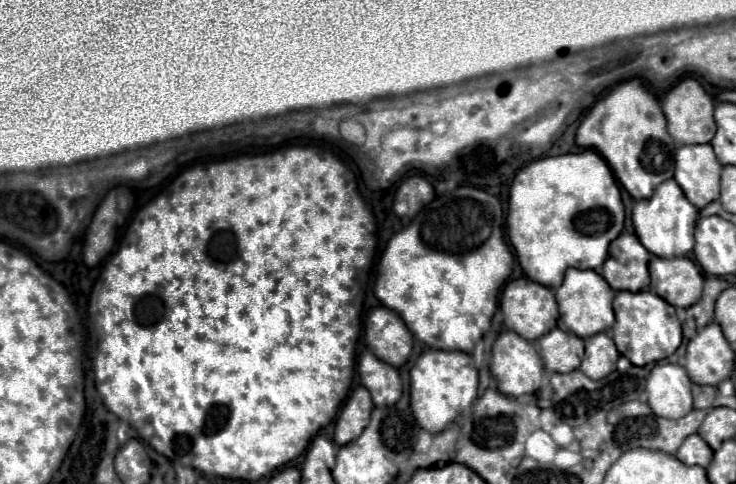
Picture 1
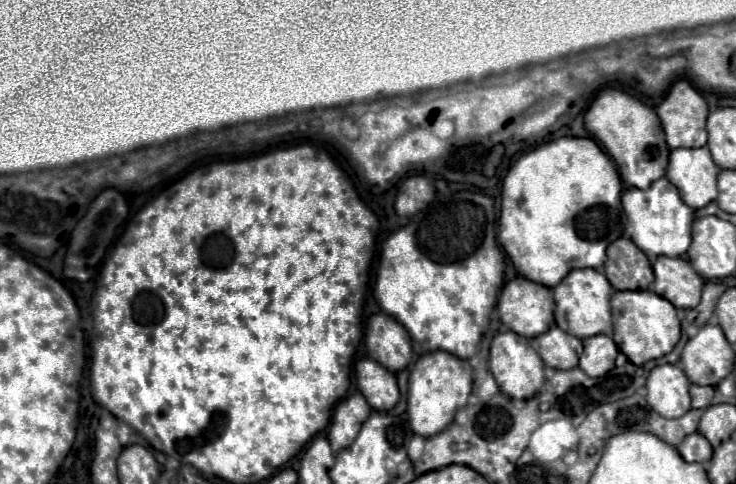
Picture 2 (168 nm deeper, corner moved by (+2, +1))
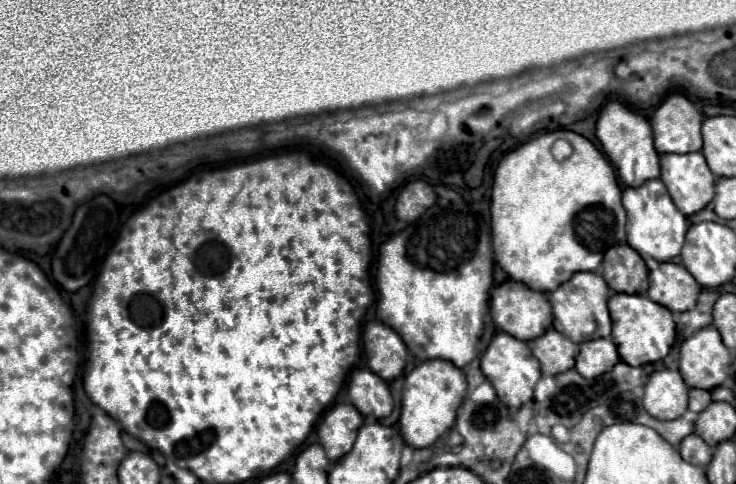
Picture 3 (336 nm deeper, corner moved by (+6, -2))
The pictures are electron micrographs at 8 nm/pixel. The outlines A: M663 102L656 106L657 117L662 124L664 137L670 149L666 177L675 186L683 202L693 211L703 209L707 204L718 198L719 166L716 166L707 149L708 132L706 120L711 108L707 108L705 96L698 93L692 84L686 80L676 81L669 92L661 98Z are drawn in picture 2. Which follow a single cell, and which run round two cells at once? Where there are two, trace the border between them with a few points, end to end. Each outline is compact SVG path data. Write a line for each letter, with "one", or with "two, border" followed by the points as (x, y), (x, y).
A: two, border (705, 146), (677, 147), (670, 150)

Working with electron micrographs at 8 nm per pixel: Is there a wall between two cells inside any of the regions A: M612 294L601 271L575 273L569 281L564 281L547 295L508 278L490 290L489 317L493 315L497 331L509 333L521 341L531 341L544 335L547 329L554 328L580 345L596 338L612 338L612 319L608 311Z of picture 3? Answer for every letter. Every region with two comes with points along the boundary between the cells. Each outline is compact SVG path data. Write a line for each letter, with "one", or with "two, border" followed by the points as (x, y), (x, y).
A: two, border (547, 295), (547, 300), (551, 307), (552, 327)

